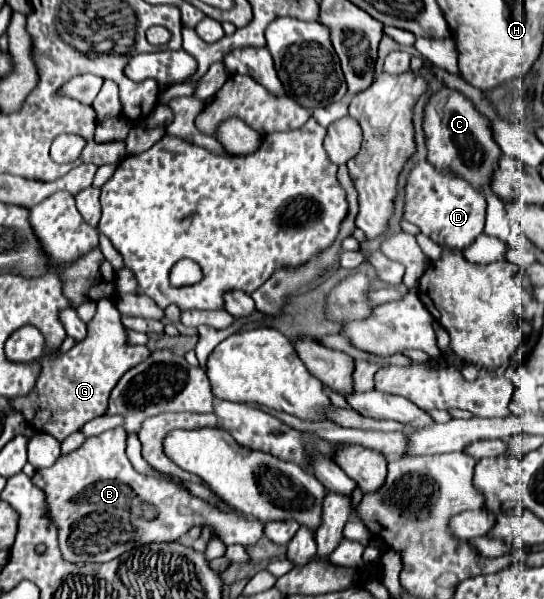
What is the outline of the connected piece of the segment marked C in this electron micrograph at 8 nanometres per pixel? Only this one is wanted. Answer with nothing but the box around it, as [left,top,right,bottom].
[422,87,502,189]

